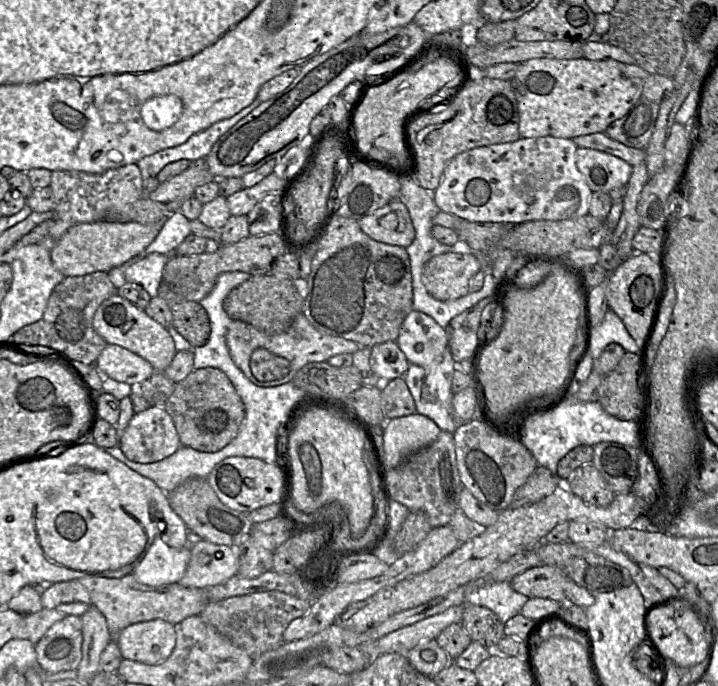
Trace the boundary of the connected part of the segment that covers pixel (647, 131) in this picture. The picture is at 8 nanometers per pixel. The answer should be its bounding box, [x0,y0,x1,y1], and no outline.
[605,99,660,149]

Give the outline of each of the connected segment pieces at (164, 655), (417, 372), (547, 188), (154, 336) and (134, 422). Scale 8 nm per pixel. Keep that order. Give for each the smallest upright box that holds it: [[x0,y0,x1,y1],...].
[[113,619,176,665],[404,346,458,433],[433,136,591,223],[93,293,177,373],[118,406,182,464]]

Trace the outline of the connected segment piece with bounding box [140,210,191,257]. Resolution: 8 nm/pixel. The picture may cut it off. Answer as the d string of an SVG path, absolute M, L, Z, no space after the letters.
M179 211L171 214L158 233L140 257L152 253L172 255L176 248L191 234L189 220Z

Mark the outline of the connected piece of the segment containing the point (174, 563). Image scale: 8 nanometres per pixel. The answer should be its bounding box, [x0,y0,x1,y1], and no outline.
[132,539,190,587]

